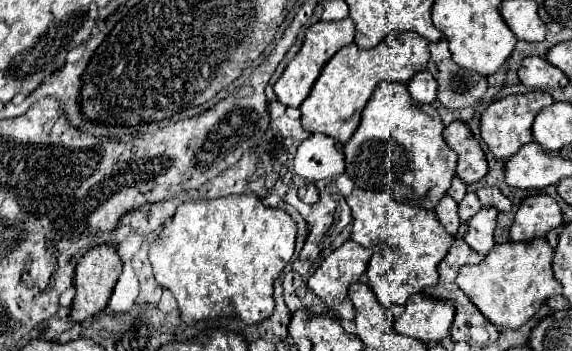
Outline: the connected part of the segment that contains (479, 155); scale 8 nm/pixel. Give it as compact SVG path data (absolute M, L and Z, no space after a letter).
M453 122L443 132L445 142L457 154L457 176L465 184L473 184L487 174L485 152L471 134L469 126L463 122Z

